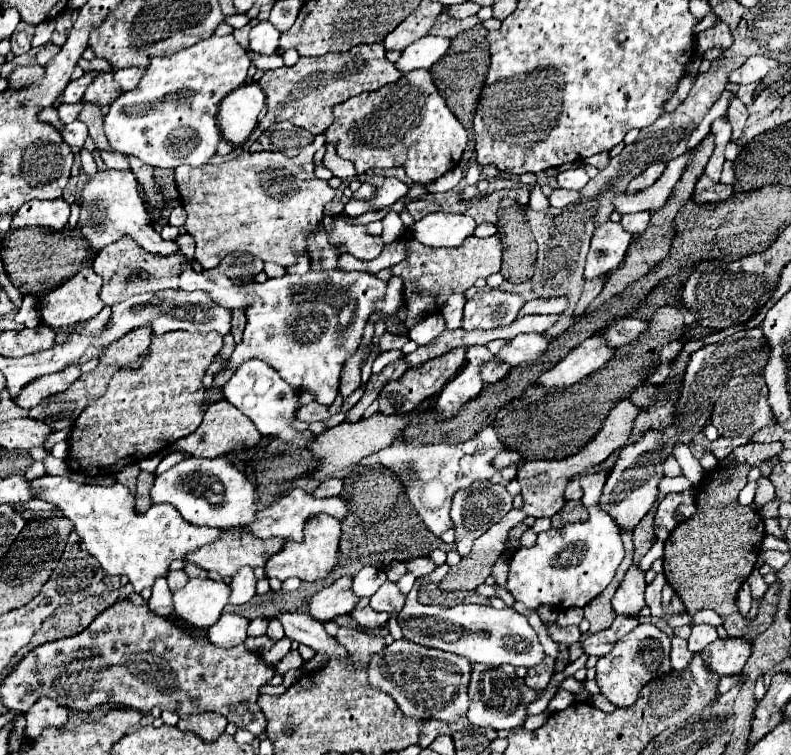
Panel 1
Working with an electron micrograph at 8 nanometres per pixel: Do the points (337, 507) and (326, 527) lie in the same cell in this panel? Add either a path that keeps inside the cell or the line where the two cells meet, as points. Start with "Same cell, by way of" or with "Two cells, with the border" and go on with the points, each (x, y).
Two cells, with the border (286, 541), (295, 541), (298, 543), (304, 542), (304, 529), (307, 528), (308, 521), (315, 520), (316, 517), (328, 516), (342, 521)

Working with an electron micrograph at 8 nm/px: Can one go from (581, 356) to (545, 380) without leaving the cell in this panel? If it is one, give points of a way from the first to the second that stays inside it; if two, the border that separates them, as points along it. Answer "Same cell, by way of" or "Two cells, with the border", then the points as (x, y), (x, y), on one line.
Same cell, by way of (563, 370)

